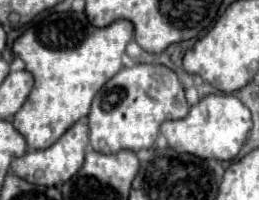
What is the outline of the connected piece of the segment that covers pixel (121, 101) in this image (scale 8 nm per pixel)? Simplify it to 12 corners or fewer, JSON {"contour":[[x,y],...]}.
{"contour":[[164,65],[120,69],[94,97],[98,153],[150,149],[190,111]]}

